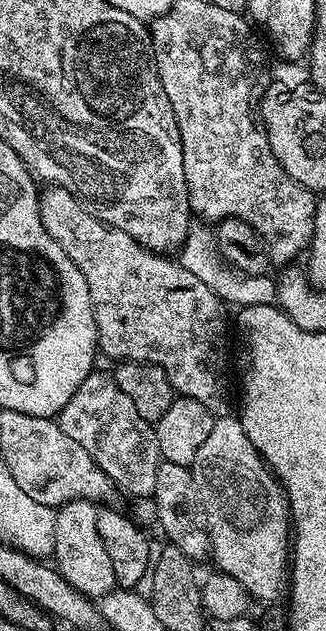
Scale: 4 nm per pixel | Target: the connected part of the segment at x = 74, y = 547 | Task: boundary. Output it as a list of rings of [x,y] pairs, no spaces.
[[[84,498],[76,502],[67,502],[55,510],[53,565],[68,584],[92,600],[101,599],[109,591],[116,589],[113,563],[101,540],[101,532],[97,532],[99,512],[100,507],[96,503],[86,502]]]

